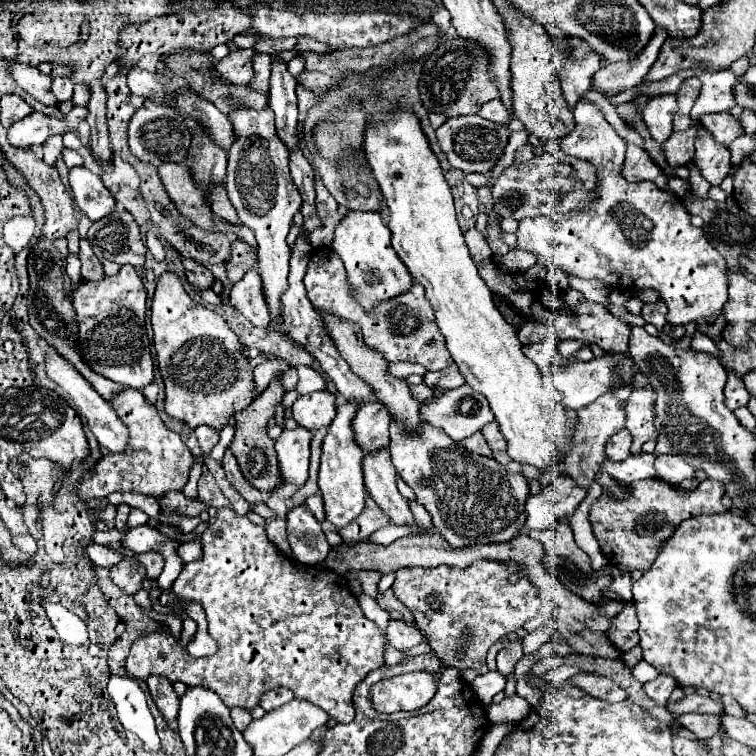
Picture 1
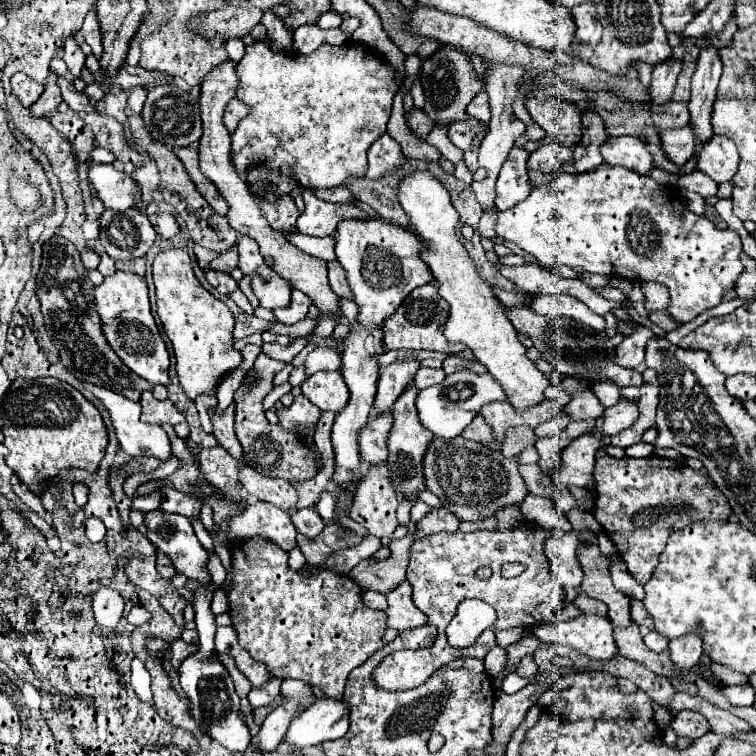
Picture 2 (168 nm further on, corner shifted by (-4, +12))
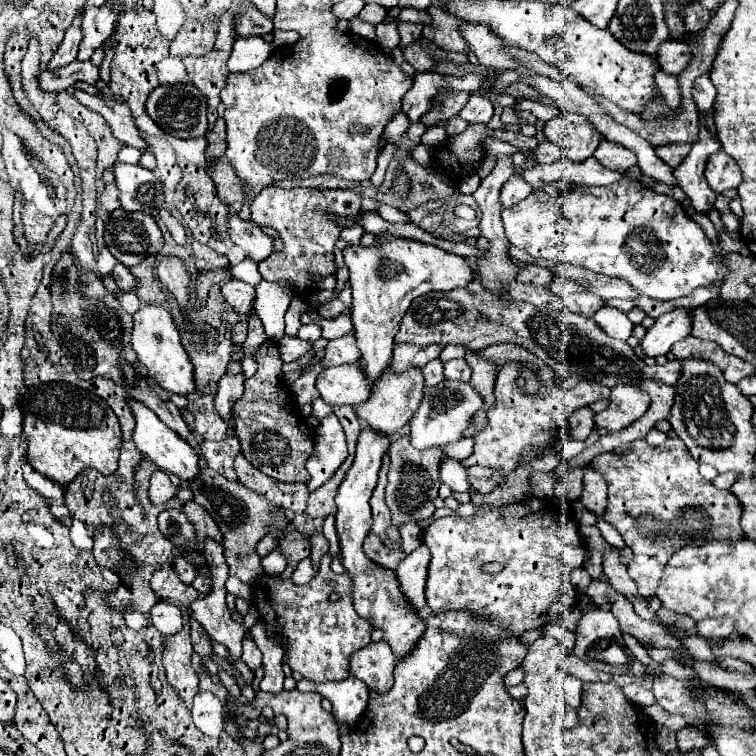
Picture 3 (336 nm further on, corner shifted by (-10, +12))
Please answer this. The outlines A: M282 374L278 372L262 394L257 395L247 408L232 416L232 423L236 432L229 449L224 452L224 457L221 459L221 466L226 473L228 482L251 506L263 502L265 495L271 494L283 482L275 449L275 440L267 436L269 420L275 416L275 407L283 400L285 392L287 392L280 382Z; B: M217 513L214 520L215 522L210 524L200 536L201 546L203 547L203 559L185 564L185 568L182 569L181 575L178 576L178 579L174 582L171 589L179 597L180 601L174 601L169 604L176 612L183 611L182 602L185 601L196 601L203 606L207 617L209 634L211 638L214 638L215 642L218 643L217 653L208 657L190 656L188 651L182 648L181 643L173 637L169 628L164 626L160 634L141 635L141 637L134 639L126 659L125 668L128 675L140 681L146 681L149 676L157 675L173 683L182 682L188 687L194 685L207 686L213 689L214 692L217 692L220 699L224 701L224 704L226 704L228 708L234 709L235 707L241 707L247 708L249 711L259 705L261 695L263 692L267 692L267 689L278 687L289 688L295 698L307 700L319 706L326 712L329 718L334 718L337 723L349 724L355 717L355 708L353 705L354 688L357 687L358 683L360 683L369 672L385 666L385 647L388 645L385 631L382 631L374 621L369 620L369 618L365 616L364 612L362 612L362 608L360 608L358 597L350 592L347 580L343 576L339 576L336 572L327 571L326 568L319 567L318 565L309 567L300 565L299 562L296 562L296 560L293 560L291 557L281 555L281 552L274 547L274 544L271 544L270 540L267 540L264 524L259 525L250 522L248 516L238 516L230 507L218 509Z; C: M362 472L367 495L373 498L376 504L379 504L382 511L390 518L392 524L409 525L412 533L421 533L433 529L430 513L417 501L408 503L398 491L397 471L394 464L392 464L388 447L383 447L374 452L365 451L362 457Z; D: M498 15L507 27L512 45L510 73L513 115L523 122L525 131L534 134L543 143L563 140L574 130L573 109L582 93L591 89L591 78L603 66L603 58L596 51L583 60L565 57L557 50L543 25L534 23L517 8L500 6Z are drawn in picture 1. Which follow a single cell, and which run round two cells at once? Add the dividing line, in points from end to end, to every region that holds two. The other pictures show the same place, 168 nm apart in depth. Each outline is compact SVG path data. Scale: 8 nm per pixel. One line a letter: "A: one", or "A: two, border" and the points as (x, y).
A: two, border (229, 448), (236, 459), (241, 474), (264, 495)
B: one
C: two, border (409, 503), (412, 517), (422, 530)
D: two, border (567, 57), (562, 63), (557, 76), (563, 98), (572, 110)

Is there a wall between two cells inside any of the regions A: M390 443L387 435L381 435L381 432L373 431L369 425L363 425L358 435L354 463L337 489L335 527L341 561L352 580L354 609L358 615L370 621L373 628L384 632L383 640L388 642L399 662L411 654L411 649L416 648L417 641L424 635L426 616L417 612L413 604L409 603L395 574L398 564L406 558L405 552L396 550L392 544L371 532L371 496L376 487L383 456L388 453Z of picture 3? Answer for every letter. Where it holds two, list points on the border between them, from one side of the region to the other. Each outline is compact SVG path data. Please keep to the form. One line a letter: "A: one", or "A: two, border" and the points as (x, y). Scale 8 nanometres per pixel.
A: two, border (370, 532), (364, 539), (364, 552), (377, 563), (394, 571)

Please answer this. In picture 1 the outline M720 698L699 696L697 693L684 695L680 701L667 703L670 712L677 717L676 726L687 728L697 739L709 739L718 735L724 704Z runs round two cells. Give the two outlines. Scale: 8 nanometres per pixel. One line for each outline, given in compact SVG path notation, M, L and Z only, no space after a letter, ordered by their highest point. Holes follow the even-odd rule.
M690 693L684 695L680 701L673 703L667 703L667 707L675 717L686 713L700 713L700 714L712 714L723 715L724 704L722 704L720 698L712 696L699 696L697 693Z
M686 713L677 716L676 726L687 728L697 739L709 739L721 729L721 715Z

